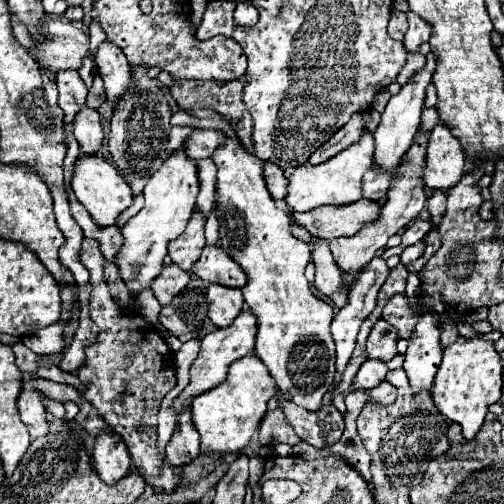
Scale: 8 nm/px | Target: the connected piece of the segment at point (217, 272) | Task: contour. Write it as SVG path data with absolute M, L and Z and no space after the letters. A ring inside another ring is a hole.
M205 246L199 262L195 262L193 272L207 282L223 284L229 288L243 288L247 276L239 264L235 264L229 254L219 246Z

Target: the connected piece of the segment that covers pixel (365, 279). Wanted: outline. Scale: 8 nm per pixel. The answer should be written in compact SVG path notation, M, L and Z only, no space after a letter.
M375 256L355 278L355 282L351 284L351 290L349 290L349 304L345 308L341 308L333 322L331 322L331 334L333 334L333 340L335 340L335 346L337 346L337 374L335 374L335 386L339 384L341 380L341 374L351 358L351 352L355 348L355 340L357 340L357 334L359 334L359 328L363 324L363 320L373 312L375 304L377 304L377 294L385 282L385 278L389 276L389 266L387 262L381 258L381 256Z

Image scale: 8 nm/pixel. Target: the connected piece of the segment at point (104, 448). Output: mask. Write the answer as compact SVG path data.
M105 432L97 436L93 458L99 478L109 486L115 486L131 470L131 458L127 454L127 446L123 446L123 440L119 440L117 434Z

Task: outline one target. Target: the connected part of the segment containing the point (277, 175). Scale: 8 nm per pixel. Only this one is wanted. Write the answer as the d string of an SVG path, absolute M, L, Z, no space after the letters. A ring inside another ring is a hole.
M265 164L263 166L263 178L265 178L265 184L267 184L267 190L269 190L271 198L283 200L285 194L287 194L287 178L285 178L283 170L279 166Z

